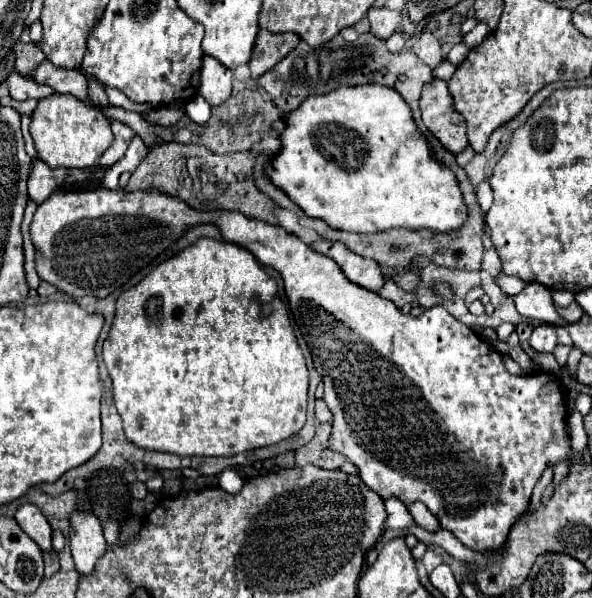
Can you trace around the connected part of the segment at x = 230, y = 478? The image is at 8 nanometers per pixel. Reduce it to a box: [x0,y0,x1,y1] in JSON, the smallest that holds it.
[218,469,244,493]

